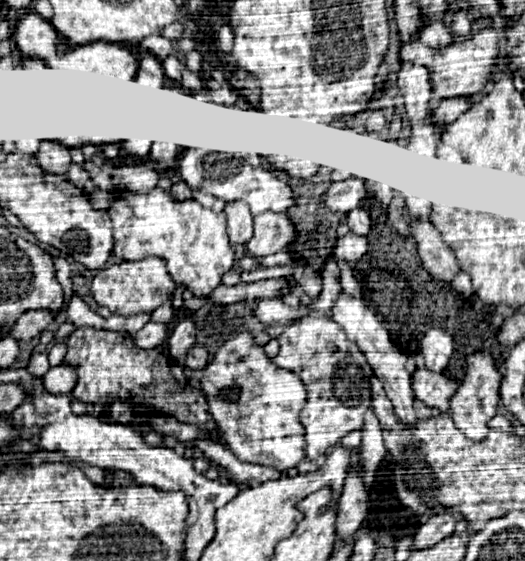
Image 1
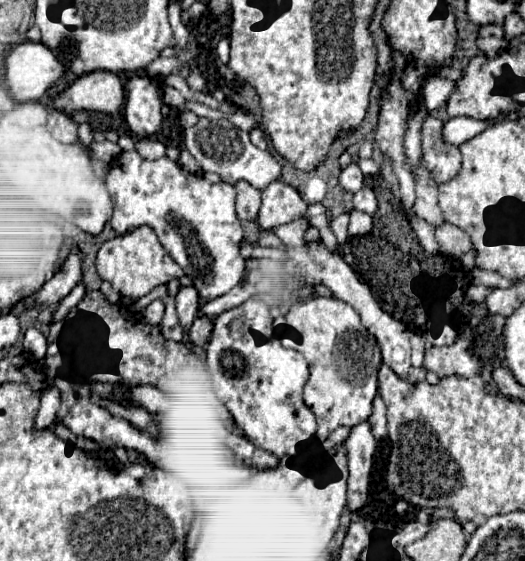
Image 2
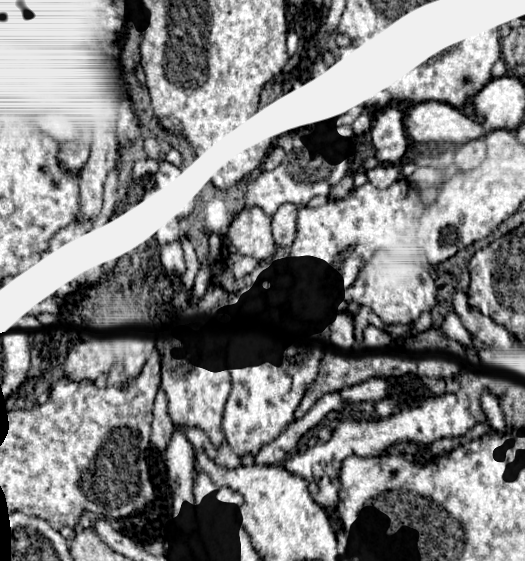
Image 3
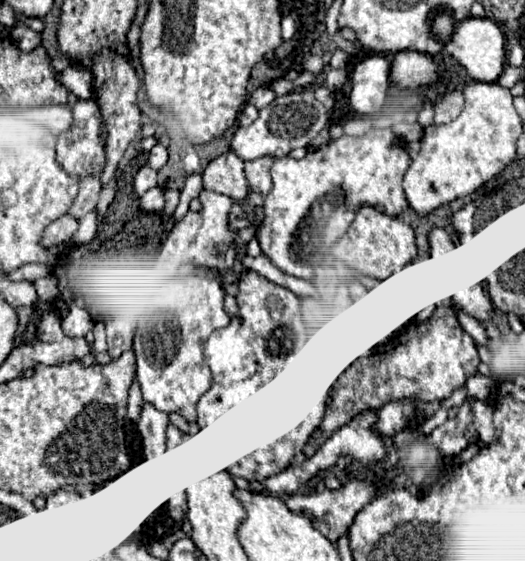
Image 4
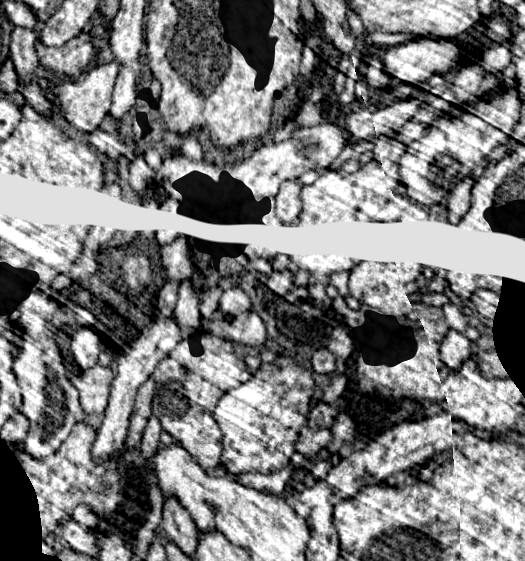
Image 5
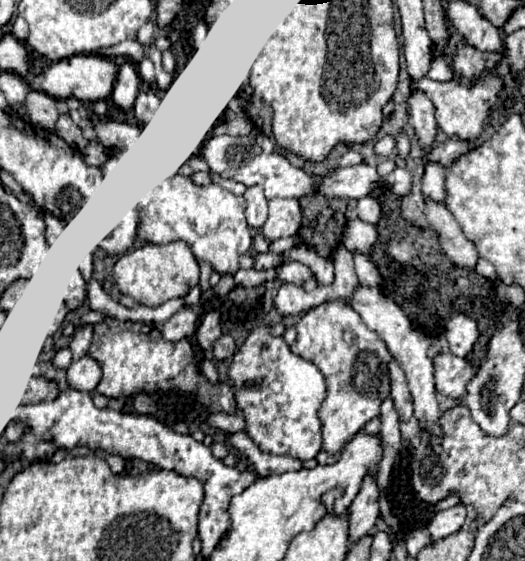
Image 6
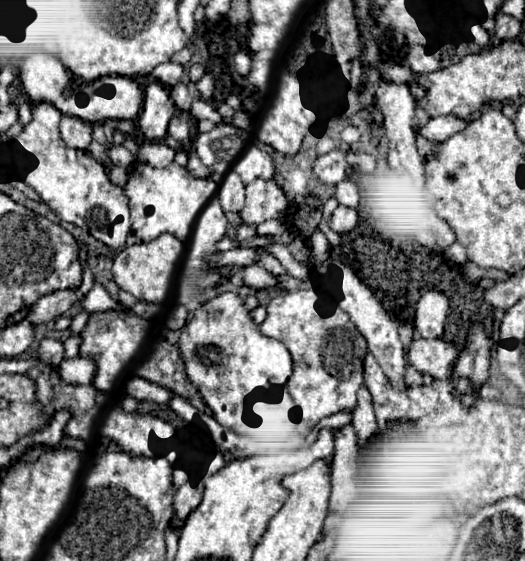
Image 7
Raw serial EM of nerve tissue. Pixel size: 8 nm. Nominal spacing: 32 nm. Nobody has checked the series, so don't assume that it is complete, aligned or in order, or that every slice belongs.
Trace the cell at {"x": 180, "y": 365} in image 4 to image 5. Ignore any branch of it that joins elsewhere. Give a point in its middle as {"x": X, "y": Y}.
{"x": 190, "y": 382}

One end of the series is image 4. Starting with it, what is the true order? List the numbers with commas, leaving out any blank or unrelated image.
4, 2, 3, 7, 1, 6, 5

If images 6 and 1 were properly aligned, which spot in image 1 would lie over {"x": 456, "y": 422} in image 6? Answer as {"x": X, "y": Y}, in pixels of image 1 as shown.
{"x": 439, "y": 433}

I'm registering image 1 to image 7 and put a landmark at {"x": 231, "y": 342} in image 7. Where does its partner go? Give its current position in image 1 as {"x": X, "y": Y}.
{"x": 250, "y": 379}

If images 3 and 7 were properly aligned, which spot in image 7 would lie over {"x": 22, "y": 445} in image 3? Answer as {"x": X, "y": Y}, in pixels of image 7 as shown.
{"x": 504, "y": 438}

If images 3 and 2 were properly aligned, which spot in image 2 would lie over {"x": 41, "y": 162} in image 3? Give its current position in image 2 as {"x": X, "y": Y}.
{"x": 474, "y": 164}

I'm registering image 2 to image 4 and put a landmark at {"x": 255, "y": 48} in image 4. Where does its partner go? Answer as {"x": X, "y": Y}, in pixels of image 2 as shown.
{"x": 255, "y": 71}

